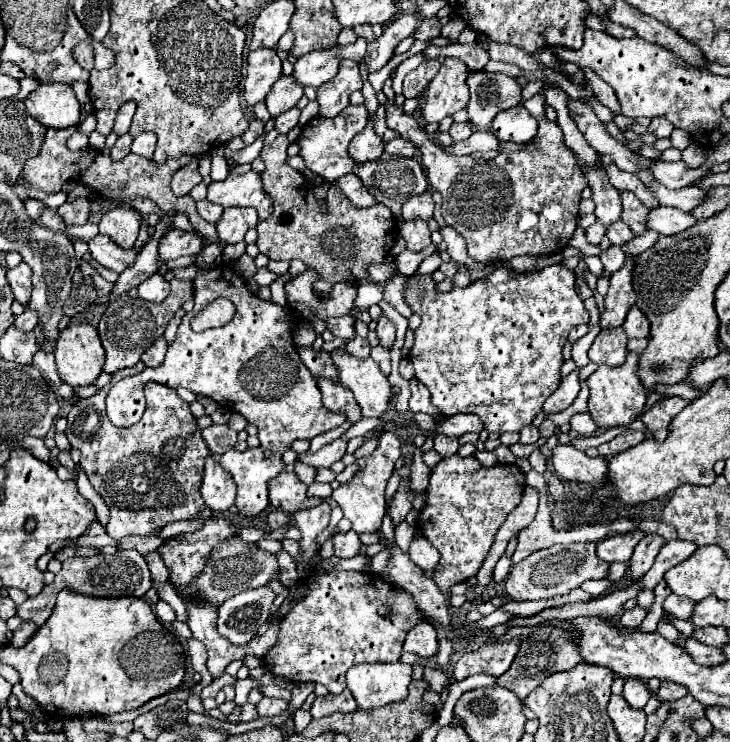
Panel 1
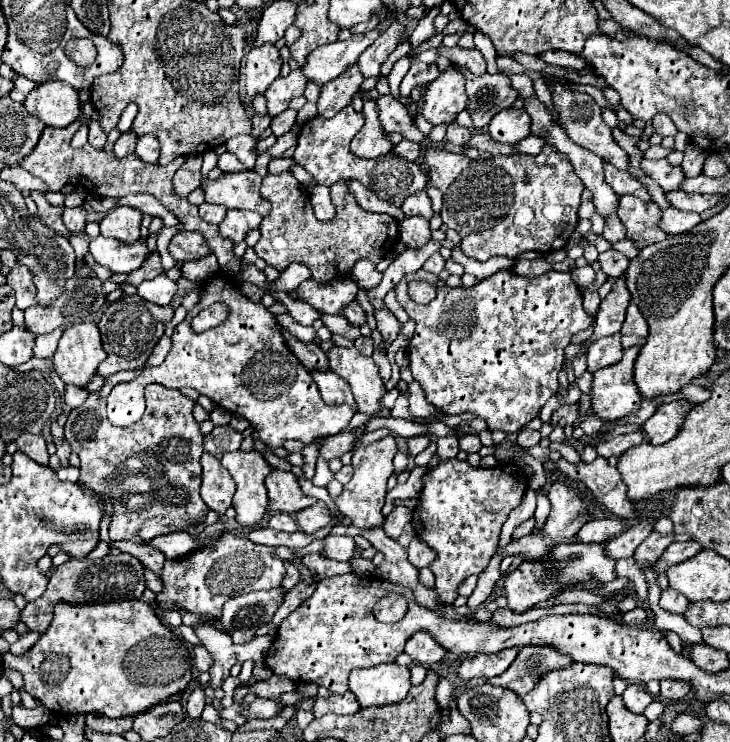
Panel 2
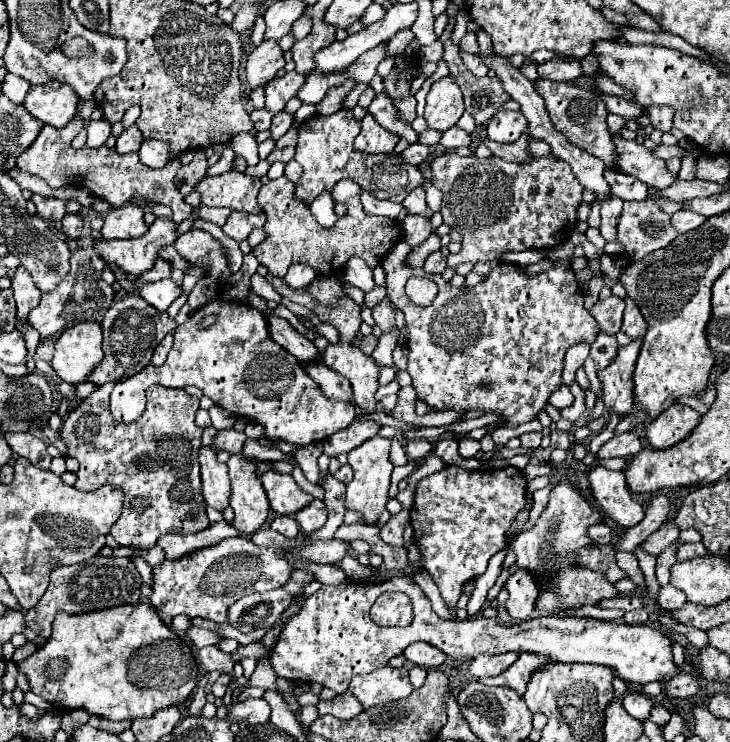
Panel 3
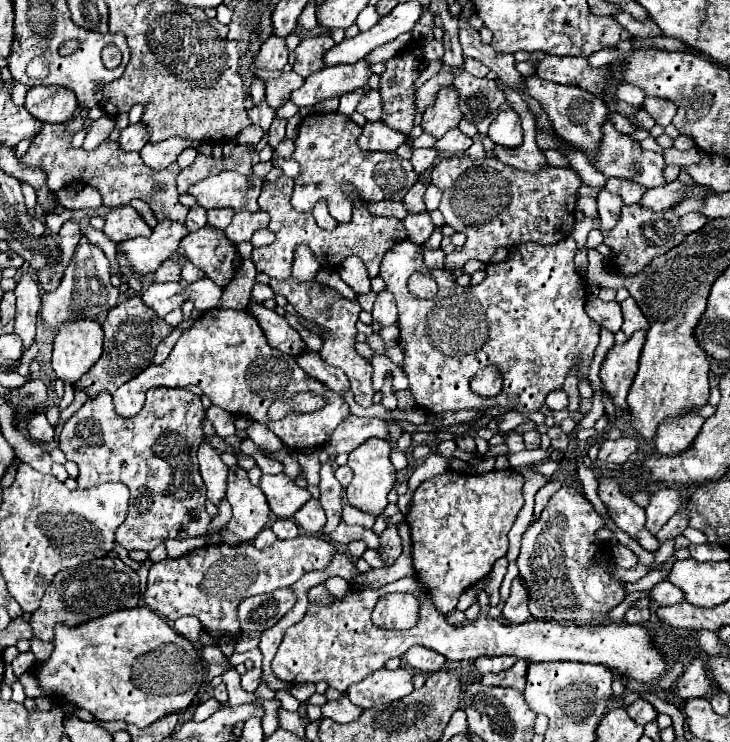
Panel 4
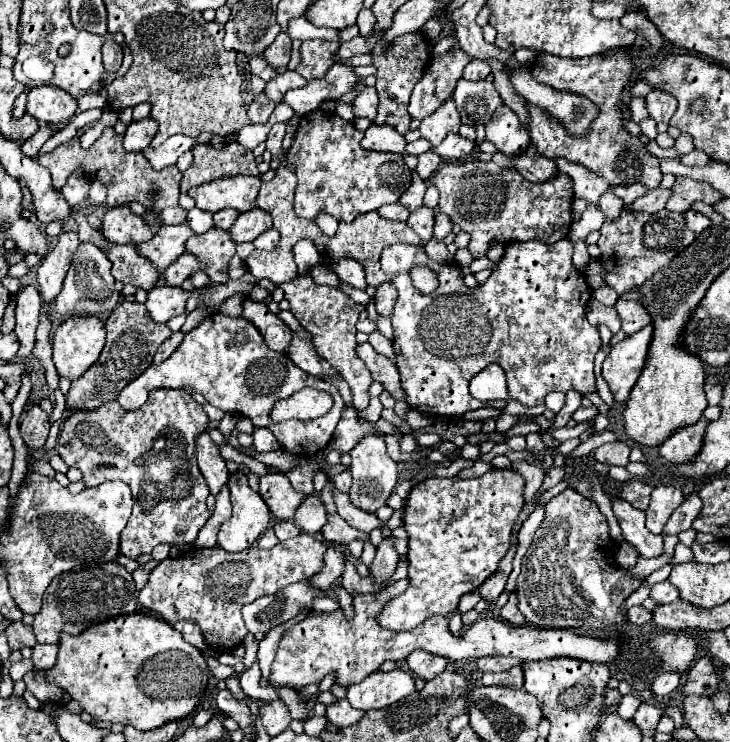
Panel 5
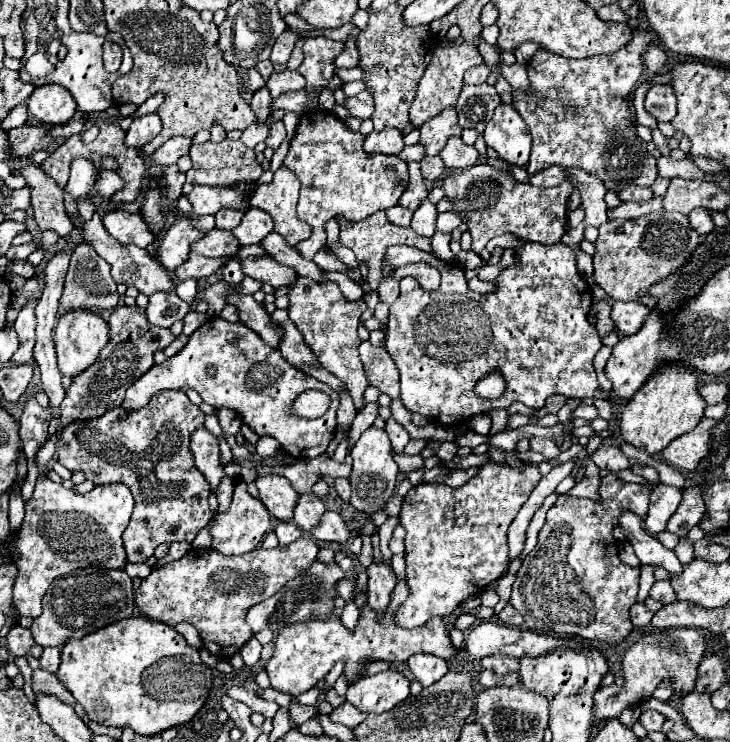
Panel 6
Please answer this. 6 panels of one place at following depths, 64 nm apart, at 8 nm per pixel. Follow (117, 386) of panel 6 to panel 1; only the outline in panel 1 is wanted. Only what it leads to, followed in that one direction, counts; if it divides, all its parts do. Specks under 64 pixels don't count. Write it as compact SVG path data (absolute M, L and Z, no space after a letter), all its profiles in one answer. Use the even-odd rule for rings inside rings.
M174 278L170 282L168 298L164 302L160 302L160 304L146 302L146 300L140 300L140 298L126 298L126 296L120 296L120 298L112 300L108 304L106 312L102 314L100 324L98 324L100 340L102 340L102 346L106 350L104 372L114 374L120 368L134 366L140 360L140 354L144 350L148 350L148 344L152 344L156 338L160 338L164 334L166 324L174 318L174 314L180 310L180 306L188 298L192 298L192 284Z

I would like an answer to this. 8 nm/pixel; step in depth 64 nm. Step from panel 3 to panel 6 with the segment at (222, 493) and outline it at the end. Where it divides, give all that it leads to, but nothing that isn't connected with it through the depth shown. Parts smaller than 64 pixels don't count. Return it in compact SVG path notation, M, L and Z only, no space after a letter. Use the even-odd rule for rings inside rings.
M200 428L192 434L190 438L190 450L194 454L196 468L204 474L204 478L210 482L212 492L216 492L218 484L226 476L224 466L220 462L220 450L218 450L218 440L212 436L206 428Z

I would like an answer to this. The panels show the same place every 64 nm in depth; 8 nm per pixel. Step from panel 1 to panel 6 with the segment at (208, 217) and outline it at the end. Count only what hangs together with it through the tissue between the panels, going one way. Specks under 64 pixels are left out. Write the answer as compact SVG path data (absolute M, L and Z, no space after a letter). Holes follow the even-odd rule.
M222 208L220 212L216 212L216 214L214 214L214 218L216 218L216 227L226 231L231 231L240 224L242 216L244 216L244 210Z

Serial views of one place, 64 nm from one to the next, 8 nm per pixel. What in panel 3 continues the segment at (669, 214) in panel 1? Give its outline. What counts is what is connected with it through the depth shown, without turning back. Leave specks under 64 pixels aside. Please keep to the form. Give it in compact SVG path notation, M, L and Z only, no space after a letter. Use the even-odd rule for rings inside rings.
M678 210L676 214L670 216L670 220L672 220L672 226L682 234L682 232L688 232L688 230L698 228L706 218L700 216L700 214L688 212L688 210Z

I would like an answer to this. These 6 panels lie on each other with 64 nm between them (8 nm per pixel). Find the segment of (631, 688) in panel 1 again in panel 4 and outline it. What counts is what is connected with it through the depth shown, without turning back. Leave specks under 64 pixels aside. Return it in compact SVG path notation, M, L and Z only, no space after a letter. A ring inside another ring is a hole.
M638 698L636 702L632 702L632 704L626 708L626 712L628 712L628 716L630 716L632 720L636 720L636 724L640 724L640 726L652 722L652 720L656 718L656 714L658 714L658 712L654 710L654 706L652 706L648 700L644 700L644 698Z

